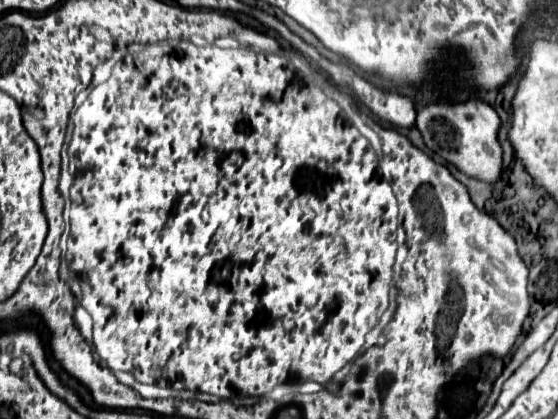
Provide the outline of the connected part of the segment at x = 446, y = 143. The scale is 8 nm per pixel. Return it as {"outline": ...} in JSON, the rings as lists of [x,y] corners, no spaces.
{"outline":[[[469,100],[463,104],[431,104],[419,110],[417,124],[415,124],[427,144],[429,150],[451,162],[457,170],[467,174],[469,178],[495,184],[501,180],[503,172],[503,148],[499,144],[499,130],[501,120],[497,112],[481,102],[481,100]]]}

